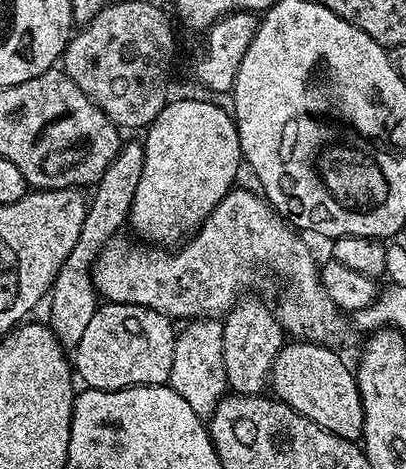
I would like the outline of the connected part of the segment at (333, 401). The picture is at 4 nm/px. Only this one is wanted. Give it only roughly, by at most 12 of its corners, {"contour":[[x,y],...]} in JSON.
{"contour":[[284,344],[278,400],[341,439],[365,423],[352,366],[332,346]]}

